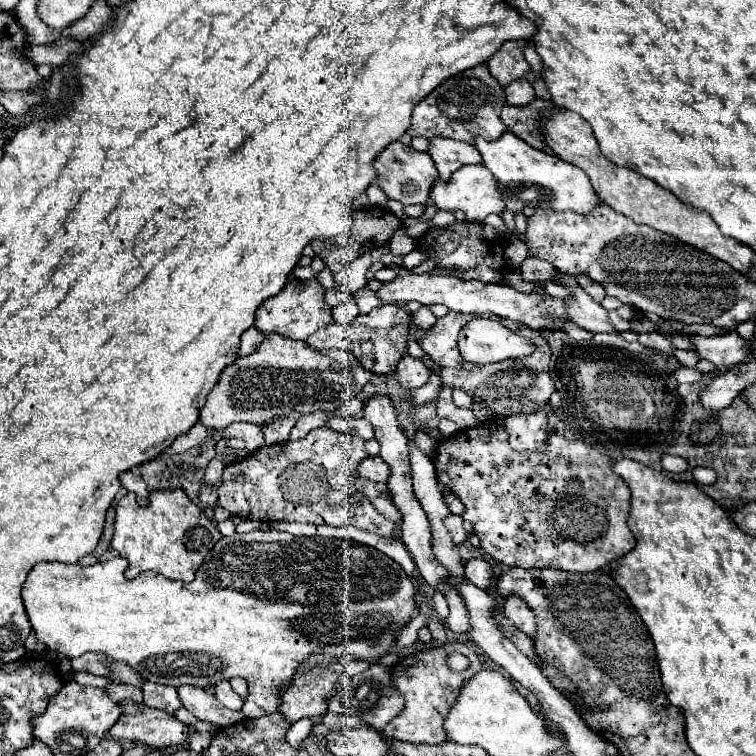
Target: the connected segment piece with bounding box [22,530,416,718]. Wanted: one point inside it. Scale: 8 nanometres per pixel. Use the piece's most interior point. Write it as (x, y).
(272, 600)

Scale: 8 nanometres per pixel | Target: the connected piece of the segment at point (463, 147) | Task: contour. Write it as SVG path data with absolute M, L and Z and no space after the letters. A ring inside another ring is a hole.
M432 138L428 154L440 172L440 180L448 180L454 170L466 164L482 164L482 156L476 146L450 138Z

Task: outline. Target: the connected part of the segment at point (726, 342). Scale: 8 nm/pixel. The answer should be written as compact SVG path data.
M728 332L722 336L694 336L692 342L696 344L696 352L700 358L706 358L718 366L718 370L728 370L744 360L748 360L752 348L750 342L740 338L738 332Z

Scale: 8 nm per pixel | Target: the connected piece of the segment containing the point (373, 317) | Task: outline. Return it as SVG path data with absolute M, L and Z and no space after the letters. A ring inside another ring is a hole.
M386 304L374 308L370 314L356 316L350 324L330 324L318 332L314 332L306 342L314 350L350 350L356 354L360 364L374 372L374 374L386 374L386 370L394 370L398 360L408 354L408 330L412 324L412 316L406 308L396 304ZM340 348L340 349L332 349Z

